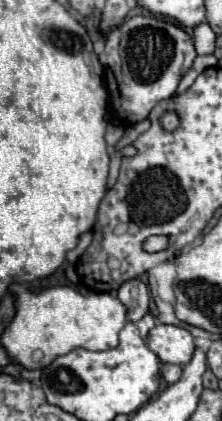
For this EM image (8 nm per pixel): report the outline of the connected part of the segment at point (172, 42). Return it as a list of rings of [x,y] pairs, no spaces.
[[[133,16],[119,28],[119,68],[117,88],[111,88],[111,110],[123,126],[147,118],[153,104],[175,94],[179,80],[195,60],[193,40],[175,24],[155,16]]]

